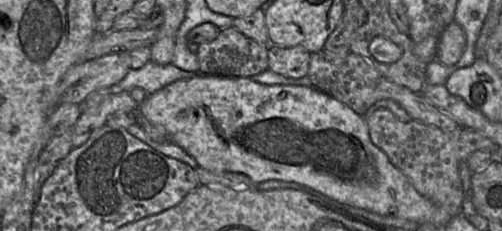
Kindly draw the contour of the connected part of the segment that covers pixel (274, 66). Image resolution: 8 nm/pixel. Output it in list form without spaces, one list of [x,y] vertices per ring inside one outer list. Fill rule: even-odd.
[[[268,45],[268,70],[284,77],[300,79],[308,74],[310,57],[311,53],[302,47]]]

